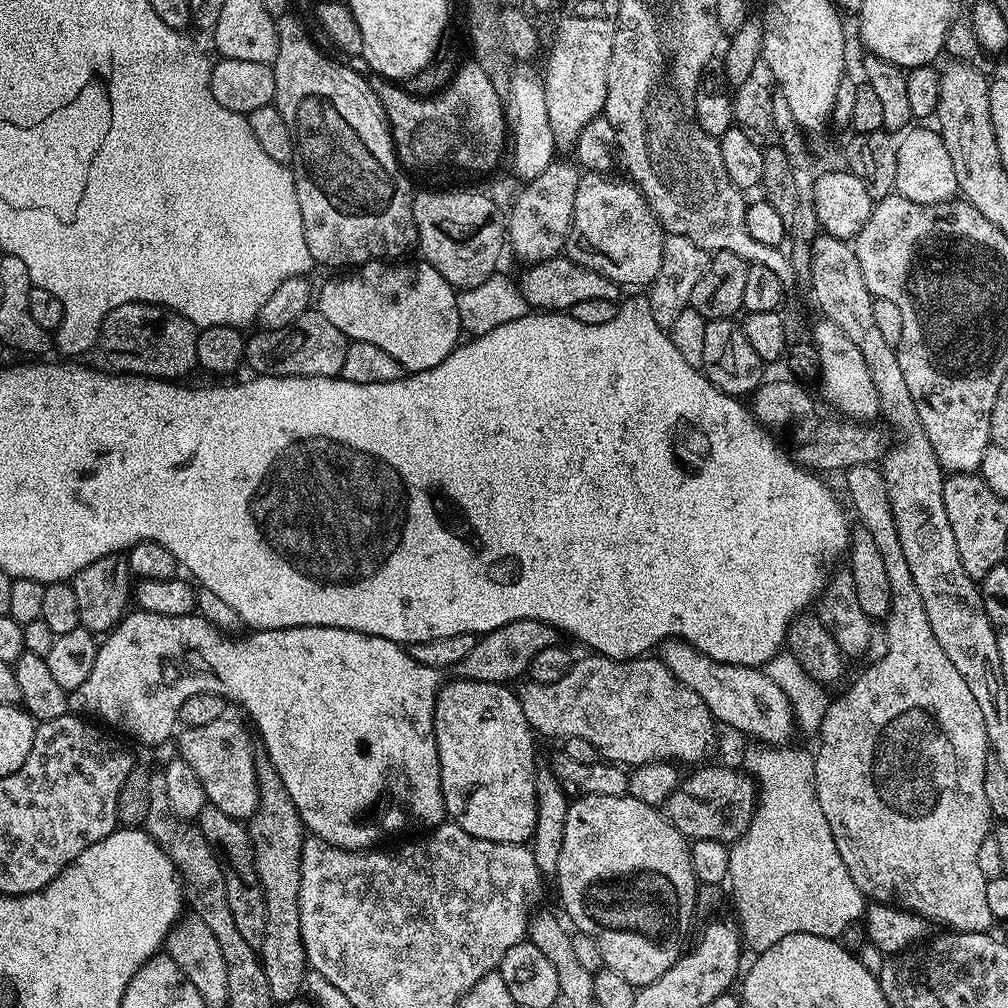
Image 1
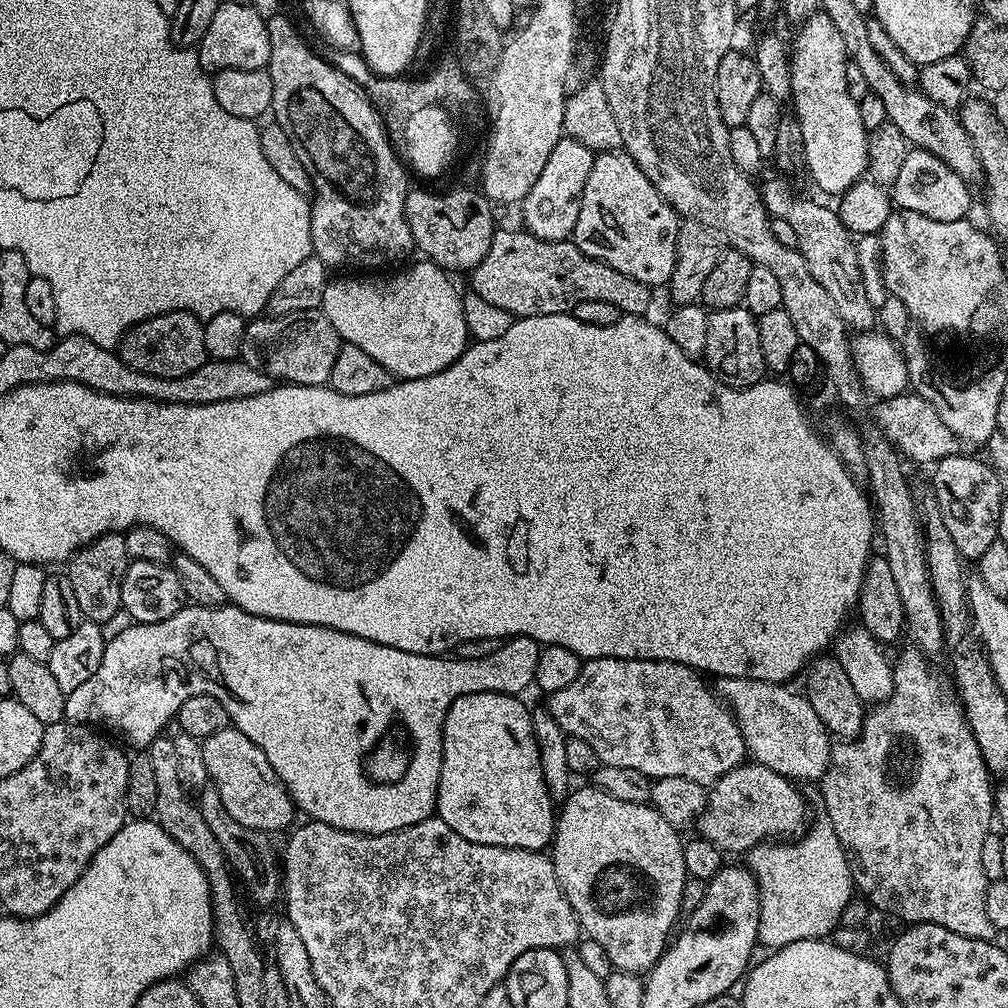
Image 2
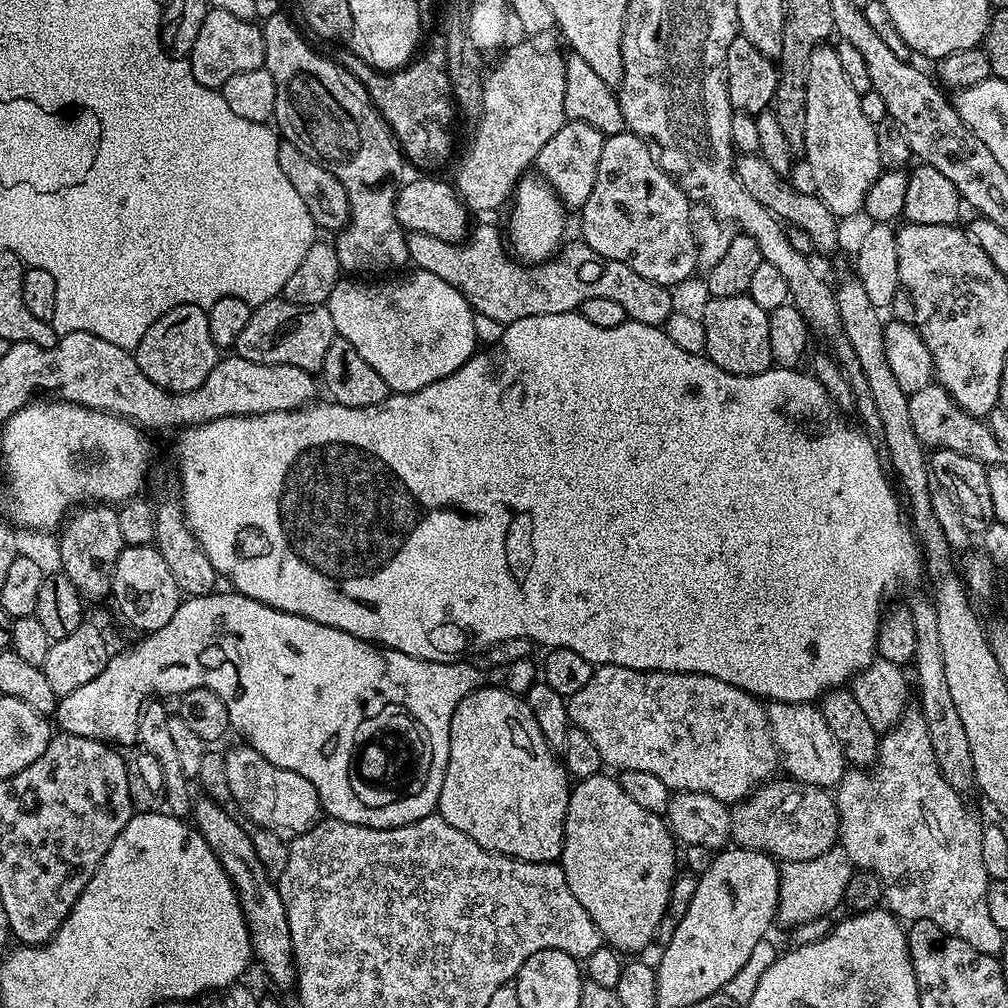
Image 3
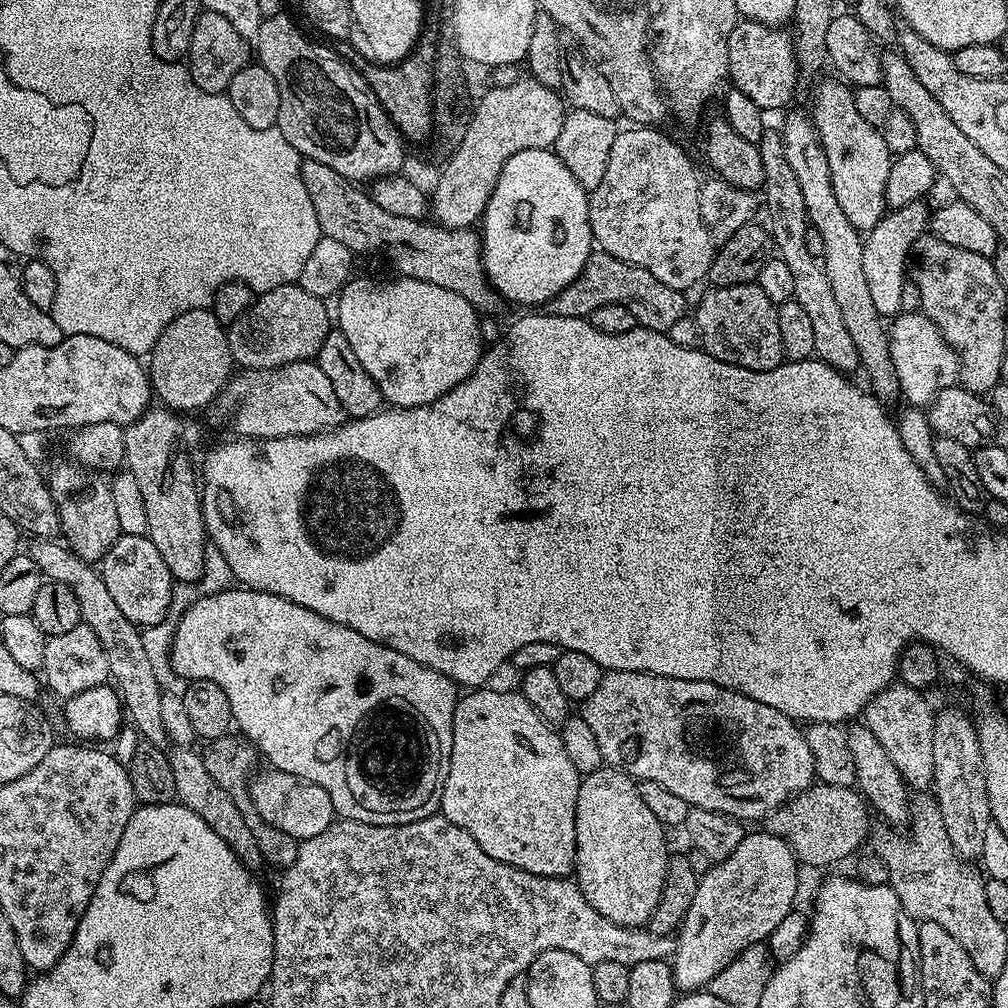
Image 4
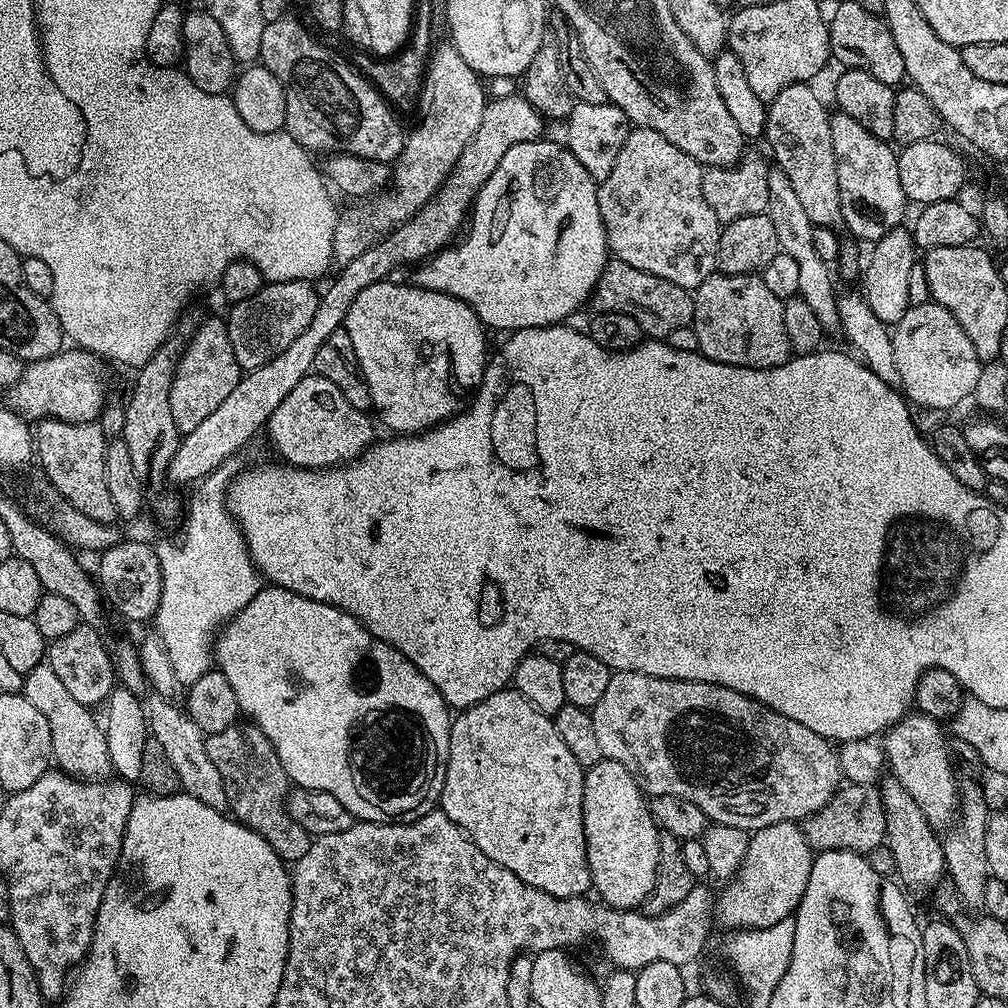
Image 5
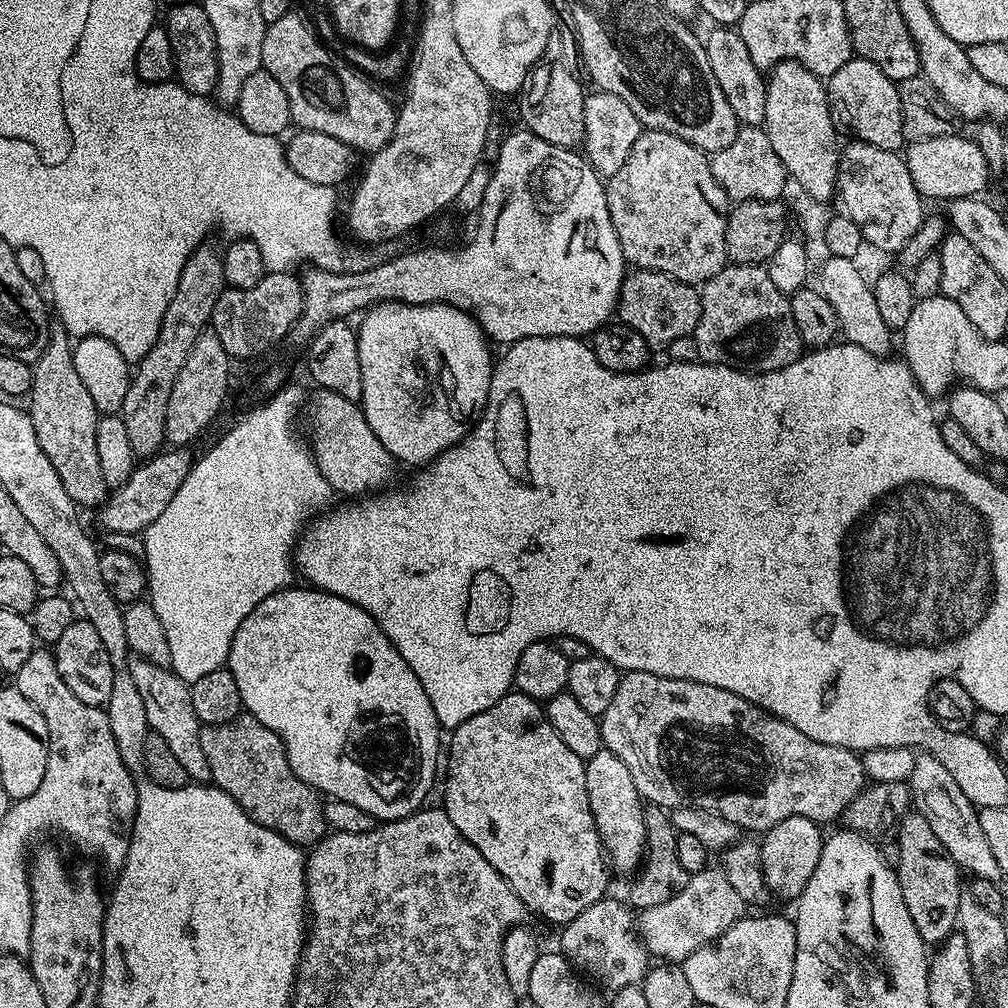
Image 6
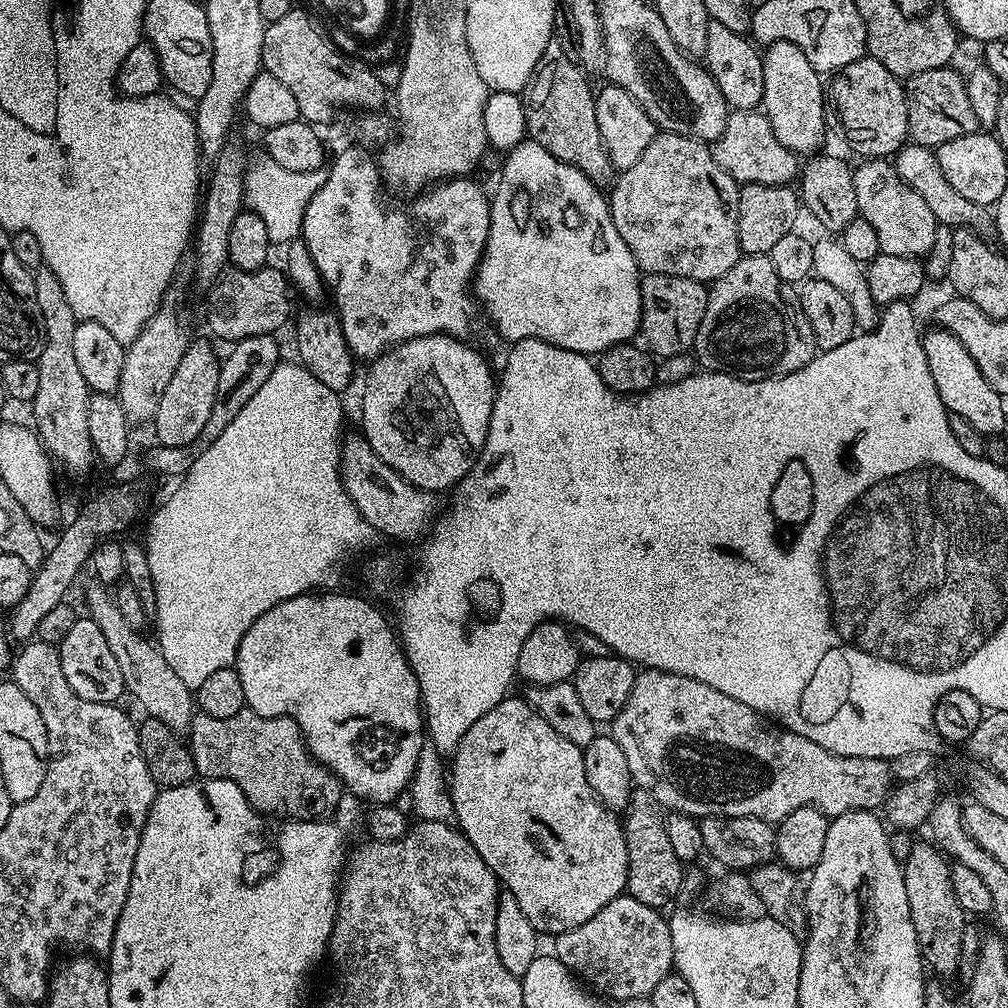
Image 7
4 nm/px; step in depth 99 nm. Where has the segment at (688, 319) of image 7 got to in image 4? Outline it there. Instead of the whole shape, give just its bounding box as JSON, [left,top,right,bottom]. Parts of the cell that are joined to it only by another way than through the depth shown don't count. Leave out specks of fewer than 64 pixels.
[550,250,686,334]

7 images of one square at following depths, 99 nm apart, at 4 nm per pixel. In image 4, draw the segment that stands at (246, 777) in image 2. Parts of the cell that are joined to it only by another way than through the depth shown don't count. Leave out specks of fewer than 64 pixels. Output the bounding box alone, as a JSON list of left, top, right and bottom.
[250,767,337,842]

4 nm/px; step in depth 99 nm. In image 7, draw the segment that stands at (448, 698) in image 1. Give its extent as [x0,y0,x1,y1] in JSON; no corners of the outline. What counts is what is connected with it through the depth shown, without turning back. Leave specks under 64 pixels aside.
[450,698,628,934]

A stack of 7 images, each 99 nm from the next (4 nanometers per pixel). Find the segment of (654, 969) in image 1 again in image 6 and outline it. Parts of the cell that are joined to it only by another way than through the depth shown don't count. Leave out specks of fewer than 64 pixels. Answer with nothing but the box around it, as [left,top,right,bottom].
[584,747,646,873]

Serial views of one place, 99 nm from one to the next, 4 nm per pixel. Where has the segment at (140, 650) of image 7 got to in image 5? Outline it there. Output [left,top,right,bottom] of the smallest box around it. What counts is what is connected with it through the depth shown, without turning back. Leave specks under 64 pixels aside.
[143,694,228,809]

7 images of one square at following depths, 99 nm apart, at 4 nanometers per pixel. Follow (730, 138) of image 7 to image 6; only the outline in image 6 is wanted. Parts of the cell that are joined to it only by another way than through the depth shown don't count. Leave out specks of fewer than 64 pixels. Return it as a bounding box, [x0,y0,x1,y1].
[711,126,789,201]

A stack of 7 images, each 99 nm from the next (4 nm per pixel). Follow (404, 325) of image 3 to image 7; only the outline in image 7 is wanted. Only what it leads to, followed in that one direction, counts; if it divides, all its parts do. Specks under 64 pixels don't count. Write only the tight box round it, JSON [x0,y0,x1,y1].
[360,336,496,494]

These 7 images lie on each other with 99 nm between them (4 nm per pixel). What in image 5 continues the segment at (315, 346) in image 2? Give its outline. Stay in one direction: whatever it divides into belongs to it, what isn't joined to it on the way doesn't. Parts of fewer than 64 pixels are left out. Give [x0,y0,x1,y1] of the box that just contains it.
[226,280,320,370]

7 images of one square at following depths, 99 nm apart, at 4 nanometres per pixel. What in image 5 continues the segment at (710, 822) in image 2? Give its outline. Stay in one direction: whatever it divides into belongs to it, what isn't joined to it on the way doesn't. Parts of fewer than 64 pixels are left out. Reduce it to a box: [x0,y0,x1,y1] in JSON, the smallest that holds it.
[803,783,886,854]

